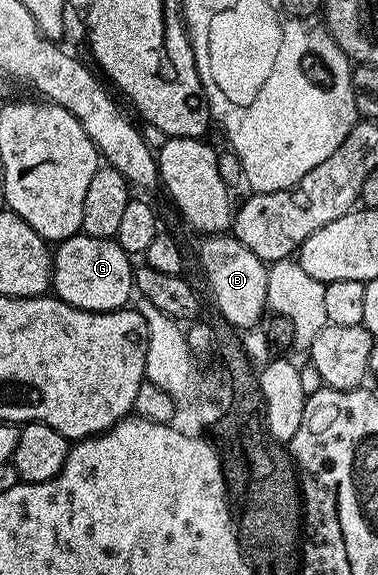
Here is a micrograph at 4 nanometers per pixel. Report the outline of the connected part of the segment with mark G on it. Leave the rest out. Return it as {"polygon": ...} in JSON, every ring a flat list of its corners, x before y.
{"polygon":[[78,233,72,238,57,241,52,252,54,258,54,279,52,281,53,295,65,301,66,304,76,306,85,312,112,312,125,307,133,295,134,264,125,250,116,240,92,238,86,233]]}

